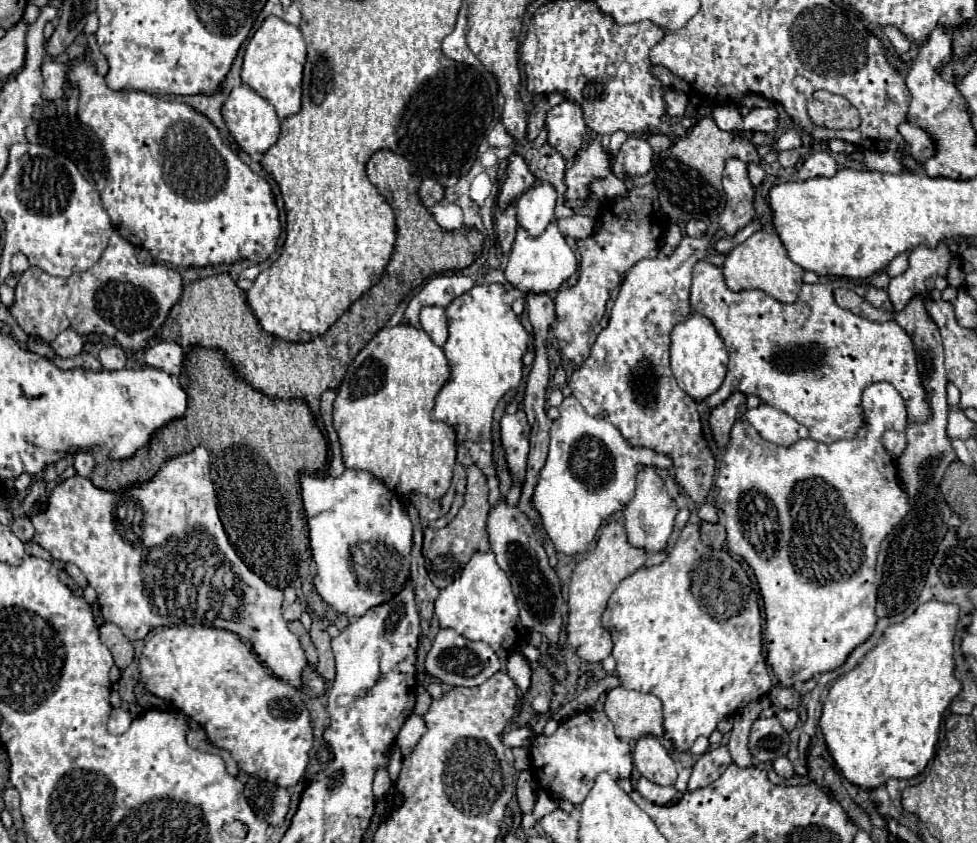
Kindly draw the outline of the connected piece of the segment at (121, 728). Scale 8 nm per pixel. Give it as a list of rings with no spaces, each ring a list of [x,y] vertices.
[[[113,709],[111,715],[109,715],[109,723],[107,723],[109,733],[113,733],[113,735],[125,733],[129,729],[131,721],[133,719],[131,719],[131,713],[129,711],[125,711],[125,709]]]

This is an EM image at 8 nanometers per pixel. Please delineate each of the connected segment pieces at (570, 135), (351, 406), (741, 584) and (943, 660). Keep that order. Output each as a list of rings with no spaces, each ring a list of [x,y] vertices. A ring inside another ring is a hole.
[[[565,99],[563,103],[559,103],[547,113],[545,125],[549,133],[549,143],[567,161],[571,161],[571,157],[575,157],[575,153],[581,149],[587,133],[587,125],[579,103]]]
[[[413,325],[383,327],[353,359],[347,375],[339,387],[333,403],[333,425],[339,433],[343,461],[349,469],[361,469],[381,479],[393,493],[411,495],[421,493],[429,499],[441,499],[451,487],[457,435],[449,423],[433,421],[431,409],[437,393],[451,379],[449,361],[441,347],[437,347],[423,329]]]
[[[689,523],[681,531],[675,547],[671,549],[671,553],[667,555],[667,559],[661,565],[655,565],[655,567],[649,567],[649,569],[641,567],[639,571],[635,571],[633,575],[629,575],[627,579],[621,581],[621,585],[613,591],[609,603],[607,603],[607,609],[603,613],[603,627],[611,633],[611,639],[613,639],[613,653],[611,655],[617,661],[617,677],[619,677],[621,685],[625,689],[653,693],[655,697],[659,697],[663,701],[665,737],[675,743],[677,751],[687,751],[699,735],[709,737],[717,729],[717,723],[721,719],[737,715],[751,701],[757,701],[759,697],[767,695],[771,685],[773,685],[771,673],[767,669],[767,663],[763,655],[763,620],[759,603],[757,603],[757,593],[755,593],[755,589],[753,589],[745,569],[741,567],[741,563],[737,563],[727,551],[717,551],[717,549],[711,549],[711,547],[701,543],[701,539],[699,539],[699,525],[695,525],[695,523]]]
[[[927,601],[919,605],[905,621],[889,625],[881,643],[873,647],[853,671],[839,677],[829,689],[819,727],[835,765],[841,769],[847,781],[863,789],[875,789],[885,785],[885,781],[891,777],[911,779],[927,767],[929,759],[935,755],[941,717],[949,703],[961,693],[961,683],[953,673],[953,637],[957,619],[959,607],[955,603]]]

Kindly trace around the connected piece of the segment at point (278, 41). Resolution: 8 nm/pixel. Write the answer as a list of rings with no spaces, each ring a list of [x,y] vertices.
[[[267,17],[263,25],[249,39],[241,79],[261,97],[265,97],[273,107],[279,119],[295,115],[301,109],[301,77],[305,65],[305,43],[299,27],[285,23],[281,17]]]

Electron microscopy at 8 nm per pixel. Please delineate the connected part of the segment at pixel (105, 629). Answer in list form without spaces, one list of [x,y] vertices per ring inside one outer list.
[[[105,623],[101,629],[101,639],[103,639],[103,643],[111,649],[111,653],[113,653],[113,659],[115,659],[115,665],[119,667],[119,669],[125,669],[131,661],[133,661],[133,655],[135,655],[135,651],[133,651],[133,643],[121,633],[121,629],[117,627],[117,625],[113,625],[113,623]]]

